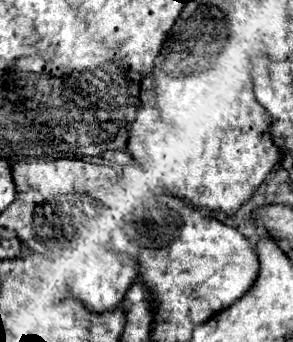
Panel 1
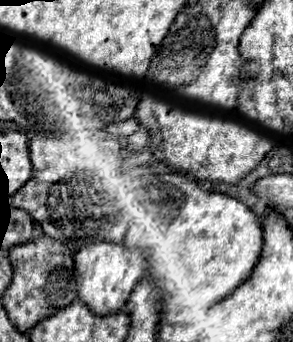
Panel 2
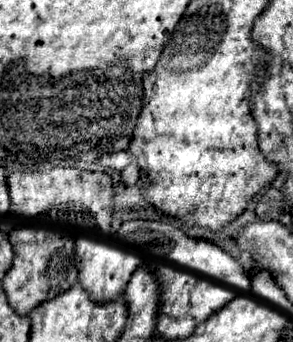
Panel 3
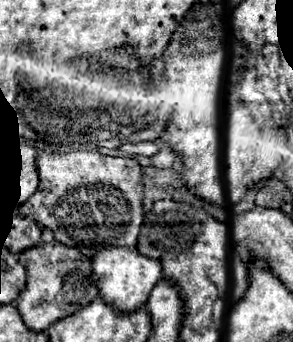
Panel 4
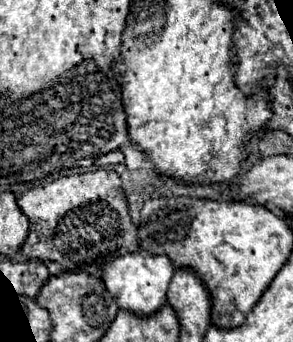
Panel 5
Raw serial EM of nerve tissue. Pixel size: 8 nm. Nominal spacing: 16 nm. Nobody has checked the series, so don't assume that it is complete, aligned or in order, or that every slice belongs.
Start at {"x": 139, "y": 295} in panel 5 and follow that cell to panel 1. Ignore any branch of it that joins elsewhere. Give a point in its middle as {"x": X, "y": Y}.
{"x": 100, "y": 277}

